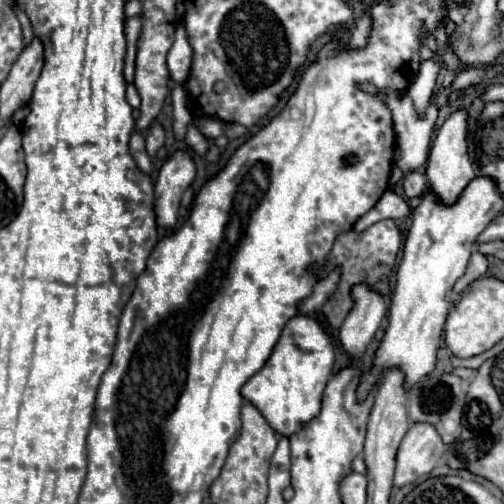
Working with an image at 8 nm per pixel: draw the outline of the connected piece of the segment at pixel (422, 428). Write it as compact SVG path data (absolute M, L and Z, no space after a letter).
M413 424L397 450L395 486L409 486L427 476L441 460L445 444L431 424Z

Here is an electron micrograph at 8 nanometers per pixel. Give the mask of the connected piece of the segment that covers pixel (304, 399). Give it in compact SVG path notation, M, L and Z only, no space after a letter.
M297 314L285 324L269 360L257 374L253 374L245 382L241 394L245 400L249 400L261 410L261 414L267 418L267 422L277 434L291 436L295 434L295 430L301 430L311 418L319 414L321 394L325 390L327 380L331 378L333 362L333 342L325 334L323 326L311 316Z

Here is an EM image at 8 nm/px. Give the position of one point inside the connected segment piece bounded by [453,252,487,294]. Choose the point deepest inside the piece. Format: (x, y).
(477, 267)

